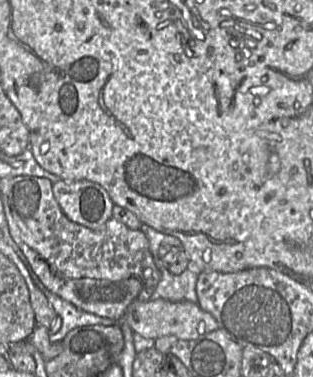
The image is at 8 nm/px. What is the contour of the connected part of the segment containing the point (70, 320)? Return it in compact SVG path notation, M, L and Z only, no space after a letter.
M32 271L29 272L33 282L46 295L49 303L54 308L57 316L60 317L62 321L60 330L55 334L51 334L49 336L50 343L61 342L68 332L77 327L91 325L119 325L119 322L115 320L80 310L72 303L63 300L59 296L49 292L43 286L37 276Z

